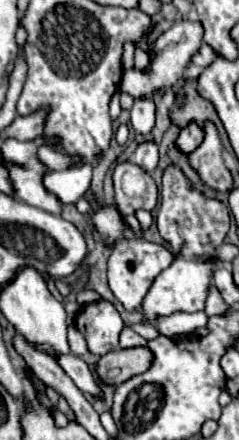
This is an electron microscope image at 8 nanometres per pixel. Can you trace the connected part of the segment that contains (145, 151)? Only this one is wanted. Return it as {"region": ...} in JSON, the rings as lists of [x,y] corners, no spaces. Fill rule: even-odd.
{"region":[[[144,142],[136,148],[136,152],[132,154],[130,162],[134,162],[136,166],[140,166],[146,172],[154,172],[154,168],[158,166],[158,146],[152,142]]]}

